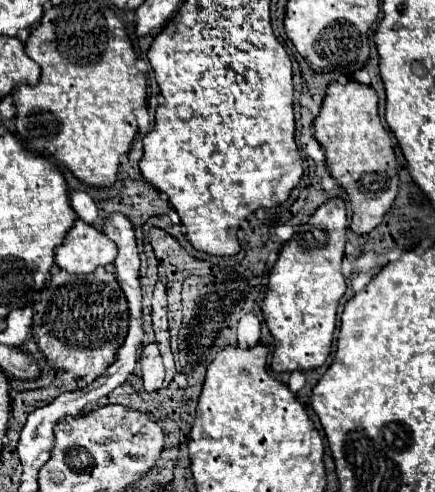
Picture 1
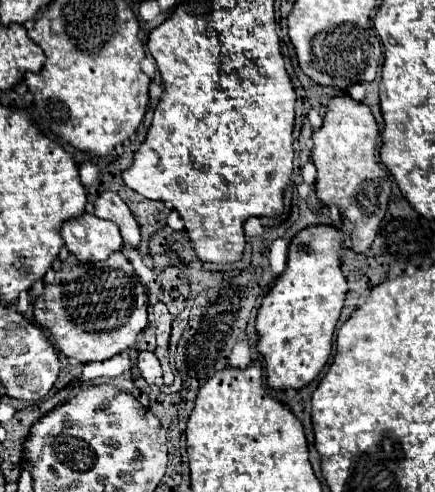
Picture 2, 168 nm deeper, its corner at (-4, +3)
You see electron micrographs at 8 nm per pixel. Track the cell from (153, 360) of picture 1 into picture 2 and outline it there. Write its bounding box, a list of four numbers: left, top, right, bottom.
[138,352,162,384]

